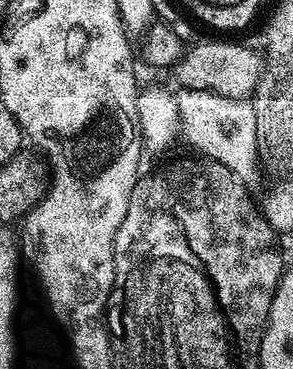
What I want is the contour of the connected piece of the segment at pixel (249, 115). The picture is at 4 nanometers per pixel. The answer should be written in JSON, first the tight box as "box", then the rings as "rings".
{"box":[177,91,260,185],"rings":[[[187,91],[177,96],[181,138],[204,154],[207,160],[224,165],[238,180],[250,185],[260,160],[256,141],[256,115],[248,101],[226,98],[214,91]]]}

